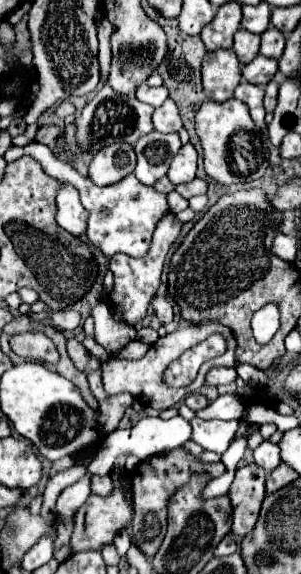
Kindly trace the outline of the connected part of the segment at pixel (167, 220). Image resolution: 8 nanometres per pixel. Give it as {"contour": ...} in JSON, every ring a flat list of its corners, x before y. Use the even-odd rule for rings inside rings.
{"contour":[[171,212,165,214,159,222,157,222,157,228,155,228,155,234,153,234,153,244,151,244,151,250,147,252,147,256,135,260,127,254,115,254,109,262,109,270,113,272,115,276,115,284,113,284,113,292,107,296,107,302,111,308,119,310,123,314,123,320,129,324,129,326,137,326,145,316,147,316,147,310,149,310,149,304,151,300,155,298,157,294,157,288,161,284,161,272,163,272,163,262,165,262,165,256,169,252,169,248,173,246,173,242,179,238,181,234,181,228,183,228,183,222,179,222]]}

